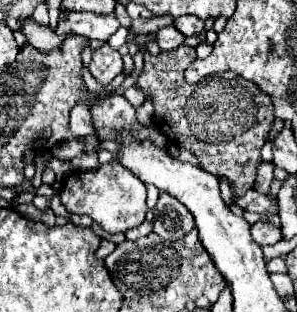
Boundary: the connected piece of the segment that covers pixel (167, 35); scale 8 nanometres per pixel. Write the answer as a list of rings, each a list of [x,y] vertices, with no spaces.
[[[164,26],[162,30],[156,32],[156,42],[162,50],[176,50],[180,44],[184,44],[186,38],[182,38],[182,34],[178,34],[178,30],[174,26]]]

